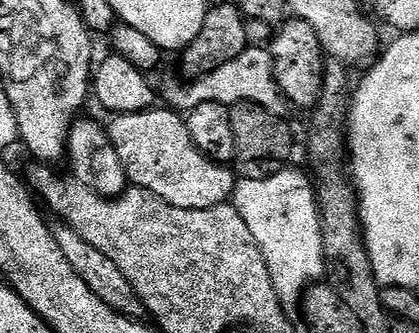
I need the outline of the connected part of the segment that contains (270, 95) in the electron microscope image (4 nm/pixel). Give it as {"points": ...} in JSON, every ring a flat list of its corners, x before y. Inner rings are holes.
{"points":[[248,46,247,50,241,53,241,57,213,69,213,73,205,73,192,78,190,82,184,81,182,78,179,79,164,81,161,99,167,102,164,104,168,108,180,113,192,111,197,109,197,105,206,103,220,103,230,108,237,103,256,103,265,109,278,112,279,106,285,103,283,91,275,80,275,61,271,58,270,50,266,46],[182,81,191,84,182,83]]}

